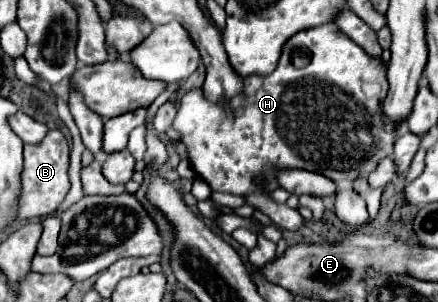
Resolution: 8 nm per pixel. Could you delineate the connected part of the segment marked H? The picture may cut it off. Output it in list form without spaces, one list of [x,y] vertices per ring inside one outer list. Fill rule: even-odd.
[[[329,22],[325,26],[315,26],[315,28],[303,30],[301,34],[291,36],[287,40],[287,44],[283,46],[283,54],[281,54],[281,60],[279,60],[279,66],[275,68],[275,72],[269,74],[269,76],[257,76],[257,74],[245,76],[243,78],[243,90],[241,90],[241,94],[233,96],[227,102],[211,102],[211,100],[207,100],[201,88],[193,88],[187,94],[183,94],[179,112],[177,112],[175,122],[173,122],[173,128],[181,134],[179,140],[187,148],[187,156],[189,156],[189,162],[191,162],[195,174],[199,174],[213,188],[213,192],[229,192],[229,194],[239,194],[239,196],[247,196],[249,192],[273,192],[277,188],[277,176],[275,176],[275,172],[277,170],[291,170],[291,168],[319,172],[319,174],[331,178],[333,182],[341,182],[341,180],[353,182],[353,180],[357,180],[361,176],[367,176],[367,174],[375,172],[375,168],[379,166],[379,162],[383,158],[387,158],[387,156],[393,154],[393,146],[395,146],[395,140],[397,140],[397,128],[399,128],[399,124],[393,122],[389,116],[385,116],[383,110],[381,110],[381,104],[383,104],[383,100],[387,96],[387,90],[389,90],[385,74],[387,74],[387,64],[381,58],[369,56],[361,46],[357,46],[351,38],[347,38],[339,30],[339,26],[335,22]],[[295,48],[307,48],[311,52],[311,62],[305,68],[295,68],[291,64],[291,52]]]

